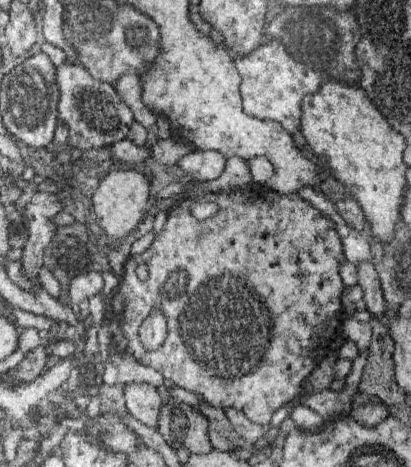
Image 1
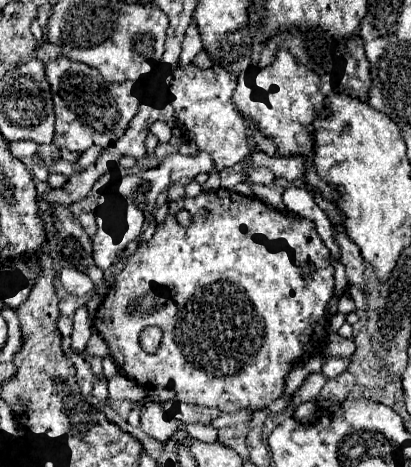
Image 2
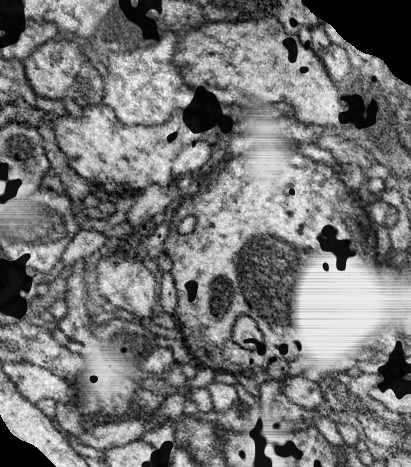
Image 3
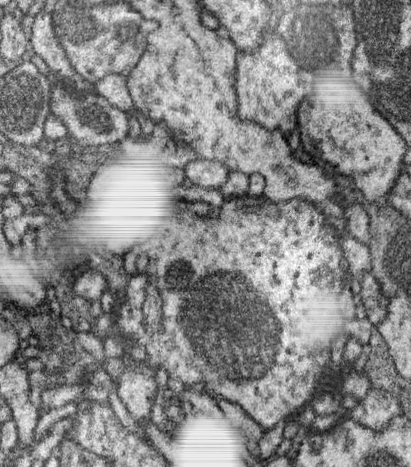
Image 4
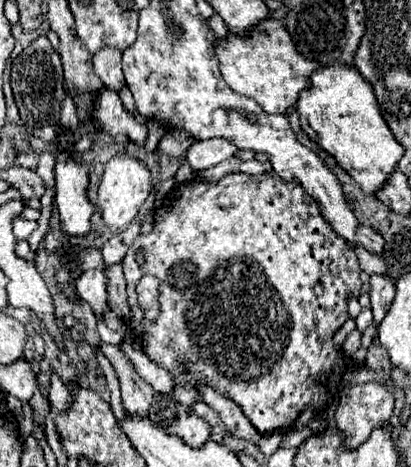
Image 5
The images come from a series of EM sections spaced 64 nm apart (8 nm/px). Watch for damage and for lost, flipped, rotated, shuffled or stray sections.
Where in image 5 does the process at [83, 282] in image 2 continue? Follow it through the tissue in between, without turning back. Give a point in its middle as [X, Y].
[90, 285]

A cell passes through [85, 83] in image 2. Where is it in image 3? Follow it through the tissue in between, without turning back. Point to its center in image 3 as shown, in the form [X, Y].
[34, 233]

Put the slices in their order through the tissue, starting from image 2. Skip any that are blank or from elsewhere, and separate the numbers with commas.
2, 3, 1, 4, 5

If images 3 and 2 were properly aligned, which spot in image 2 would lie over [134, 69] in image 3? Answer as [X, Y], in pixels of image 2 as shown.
[284, 73]

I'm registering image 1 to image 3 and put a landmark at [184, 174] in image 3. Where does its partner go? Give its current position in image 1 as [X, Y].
[242, 172]

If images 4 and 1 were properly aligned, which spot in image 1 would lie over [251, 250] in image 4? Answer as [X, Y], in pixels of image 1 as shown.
[254, 244]

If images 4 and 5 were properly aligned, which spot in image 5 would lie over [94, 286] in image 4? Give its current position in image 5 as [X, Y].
[90, 285]

